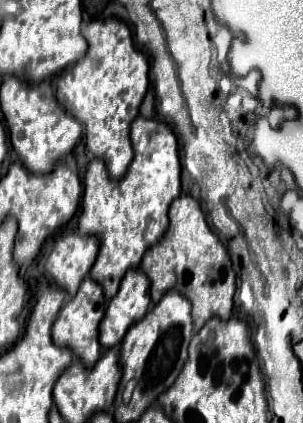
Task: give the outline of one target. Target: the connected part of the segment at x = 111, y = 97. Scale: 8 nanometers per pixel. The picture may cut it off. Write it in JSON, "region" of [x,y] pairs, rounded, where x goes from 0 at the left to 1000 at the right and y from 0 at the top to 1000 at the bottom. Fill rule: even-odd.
{"region":[[[386,43],[340,52],[307,47],[274,61],[267,80],[294,99],[287,132],[201,170],[188,184],[188,236],[281,298],[287,355],[353,388],[373,426],[399,426],[439,378],[426,298],[452,279],[459,251],[492,208],[492,147],[439,104],[426,61]]]}

